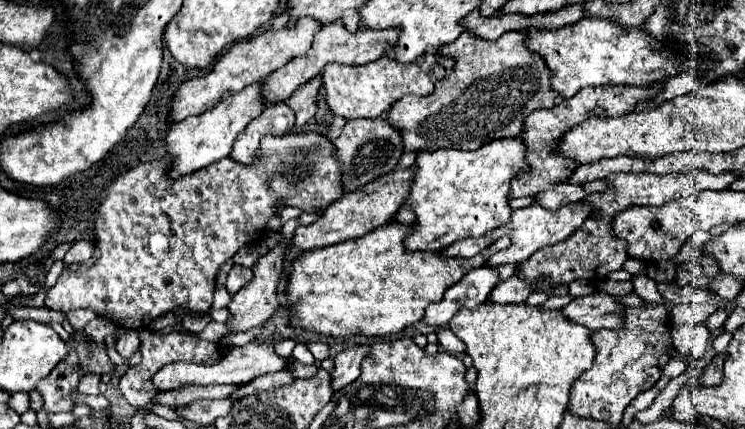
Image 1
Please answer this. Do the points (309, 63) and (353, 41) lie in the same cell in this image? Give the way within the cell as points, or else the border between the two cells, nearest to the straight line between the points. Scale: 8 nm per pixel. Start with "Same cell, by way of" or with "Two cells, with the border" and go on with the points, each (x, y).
Same cell, by way of (352, 44)

